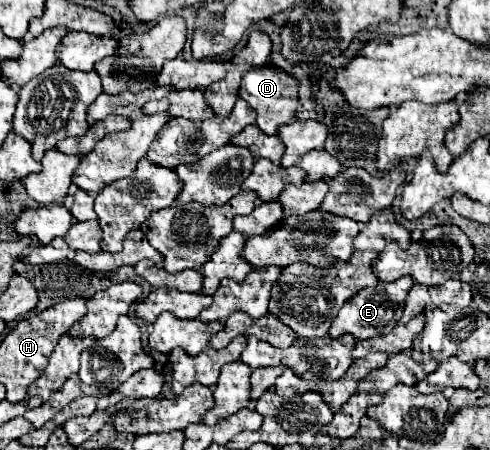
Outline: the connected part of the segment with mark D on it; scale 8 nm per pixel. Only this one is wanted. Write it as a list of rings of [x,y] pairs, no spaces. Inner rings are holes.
[[[266,65],[266,67],[252,67],[250,71],[246,71],[246,75],[242,75],[242,85],[238,93],[258,113],[258,121],[256,121],[258,127],[268,135],[274,135],[280,125],[294,121],[296,107],[300,105],[298,89],[300,89],[300,81],[294,75],[286,73],[280,67]]]

